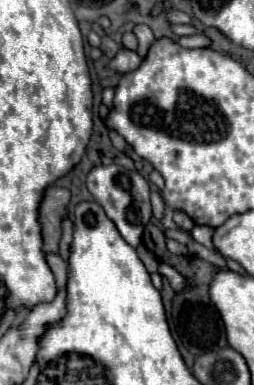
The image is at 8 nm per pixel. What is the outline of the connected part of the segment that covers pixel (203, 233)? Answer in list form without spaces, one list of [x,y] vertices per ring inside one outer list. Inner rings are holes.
[[[193,226],[191,230],[191,238],[207,248],[213,248],[211,244],[211,234],[213,234],[213,228],[211,226]]]

